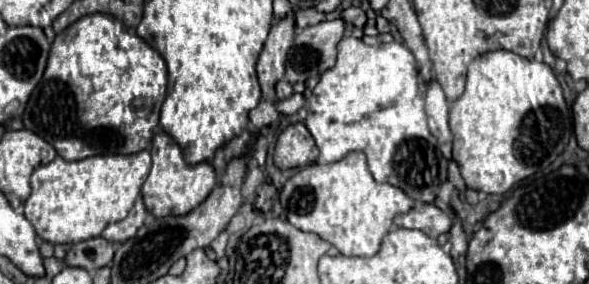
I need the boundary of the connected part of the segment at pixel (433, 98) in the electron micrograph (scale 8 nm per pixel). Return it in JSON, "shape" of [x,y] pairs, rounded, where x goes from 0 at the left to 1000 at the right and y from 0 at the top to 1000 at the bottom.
{"shape":[[[740,285],[727,299],[723,398],[727,398],[730,468],[744,489],[744,525],[750,532],[757,567],[764,567],[767,560],[767,468],[761,447],[761,356],[754,342],[750,306]]]}

